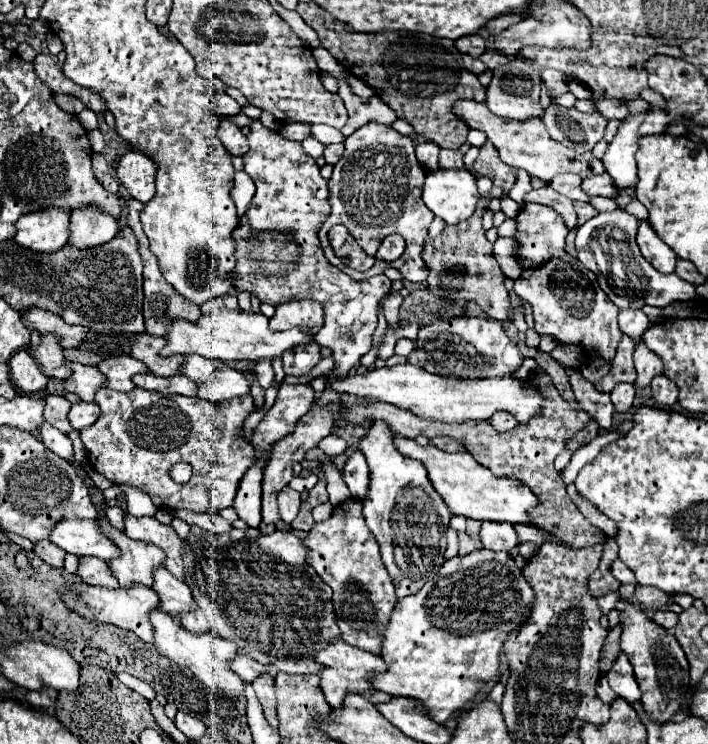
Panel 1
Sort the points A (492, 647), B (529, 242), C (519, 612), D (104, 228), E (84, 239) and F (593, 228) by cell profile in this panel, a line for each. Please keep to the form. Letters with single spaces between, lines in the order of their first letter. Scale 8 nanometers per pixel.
A C
B
D E
F

